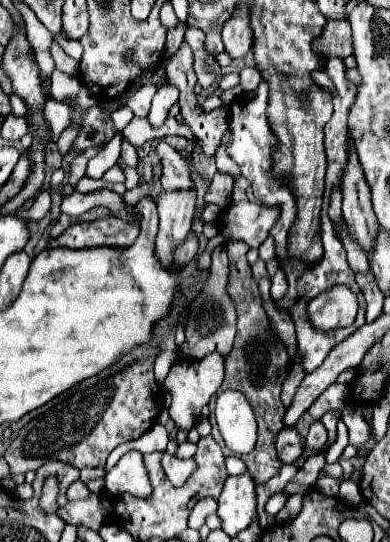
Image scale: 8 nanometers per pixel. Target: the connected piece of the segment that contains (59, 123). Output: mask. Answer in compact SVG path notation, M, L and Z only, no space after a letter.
M48 98L42 110L42 114L50 124L53 131L53 142L57 142L61 127L71 123L72 109L62 101L56 101L53 98Z

